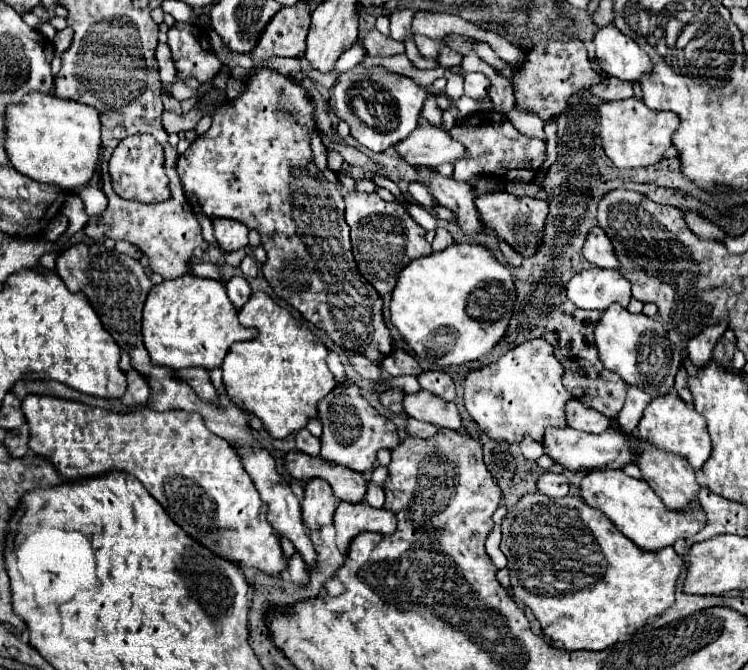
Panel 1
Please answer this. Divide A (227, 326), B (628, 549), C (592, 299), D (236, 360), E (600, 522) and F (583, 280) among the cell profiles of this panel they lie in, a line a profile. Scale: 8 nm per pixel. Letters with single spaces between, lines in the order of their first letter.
A
B E
C F
D

